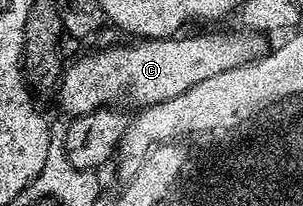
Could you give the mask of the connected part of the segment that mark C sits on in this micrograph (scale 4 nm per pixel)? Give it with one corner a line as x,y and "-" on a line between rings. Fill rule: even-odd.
231,30
210,36
184,36
179,38
165,38
162,40
145,40
132,44
120,44
117,48
104,48
101,52
92,52
89,56
81,55
73,59
72,64
63,69
58,85
60,108
69,112
69,117
85,116
91,112
98,112
105,106
116,106
119,100
133,100
137,106
147,106
164,103
191,87
198,85
206,78
214,78
214,74
222,74
231,68
243,64
250,64
267,56
270,51
269,38
265,33
255,30

